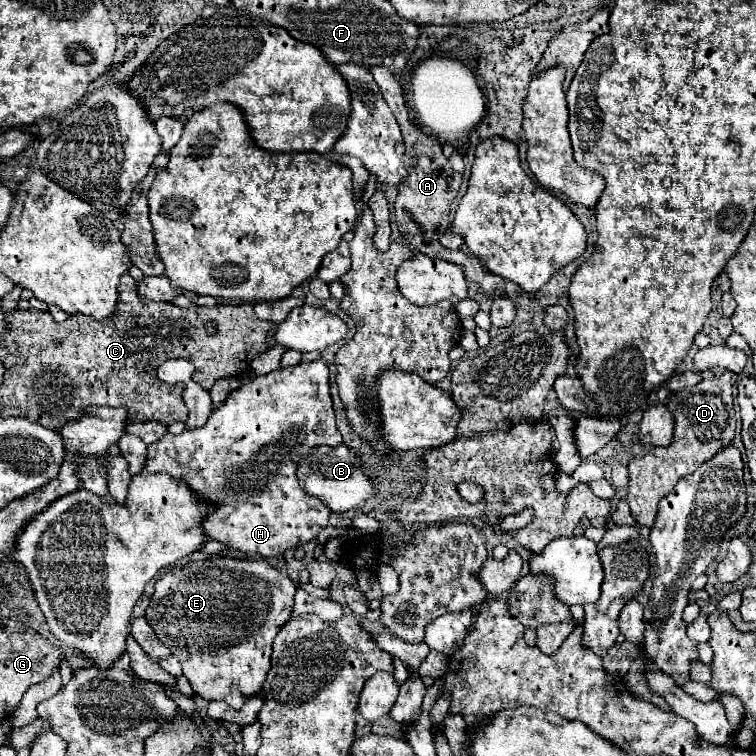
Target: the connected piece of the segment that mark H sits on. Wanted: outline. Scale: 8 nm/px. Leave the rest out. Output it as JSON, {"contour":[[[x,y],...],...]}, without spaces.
{"contour":[[[317,359],[259,375],[247,385],[231,391],[229,397],[211,411],[203,427],[185,429],[179,435],[165,433],[159,441],[147,447],[143,471],[165,471],[173,479],[181,479],[195,495],[201,495],[209,505],[215,507],[201,527],[207,539],[223,543],[223,547],[229,551],[271,557],[309,543],[323,527],[327,527],[331,509],[325,501],[301,489],[297,481],[297,467],[301,457],[313,447],[341,445],[341,441],[343,439],[335,425],[335,413],[329,395],[329,369],[323,359]]]}

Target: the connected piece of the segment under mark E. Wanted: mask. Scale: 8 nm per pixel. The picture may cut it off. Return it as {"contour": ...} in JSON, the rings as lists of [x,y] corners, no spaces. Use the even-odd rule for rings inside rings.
{"contour":[[[215,557],[193,561],[161,575],[155,583],[155,593],[151,595],[145,617],[159,641],[179,657],[183,675],[191,683],[195,695],[207,701],[225,701],[233,709],[241,709],[245,699],[259,693],[261,683],[265,681],[271,661],[271,645],[283,623],[291,617],[293,595],[295,585],[289,575],[279,573],[267,561]]]}

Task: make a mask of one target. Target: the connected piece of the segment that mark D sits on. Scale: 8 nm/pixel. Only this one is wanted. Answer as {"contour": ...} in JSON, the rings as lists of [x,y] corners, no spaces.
{"contour":[[[723,371],[719,377],[701,379],[697,385],[687,387],[683,391],[671,393],[667,409],[673,413],[675,419],[675,433],[669,447],[657,447],[649,451],[641,459],[633,459],[629,463],[629,489],[627,489],[627,503],[631,507],[631,515],[641,525],[651,527],[657,503],[673,491],[679,479],[691,475],[701,463],[711,459],[717,451],[727,447],[735,435],[735,411],[733,411],[733,397],[731,387],[735,383],[735,373]]]}

